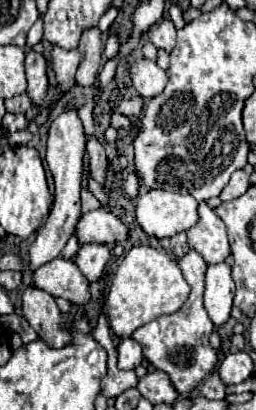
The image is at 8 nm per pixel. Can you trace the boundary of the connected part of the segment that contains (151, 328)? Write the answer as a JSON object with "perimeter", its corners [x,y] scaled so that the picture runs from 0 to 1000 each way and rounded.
{"perimeter":[[[738,610],[723,624],[691,629],[691,644],[746,698],[746,717],[723,741],[676,761],[621,771],[613,780],[559,790],[520,810],[520,824],[559,844],[559,868],[629,907],[645,907],[699,961],[738,961],[824,902],[848,890],[848,856],[816,839],[816,820],[832,810],[832,790],[793,751],[793,707],[801,707],[801,634],[762,615]]]}

